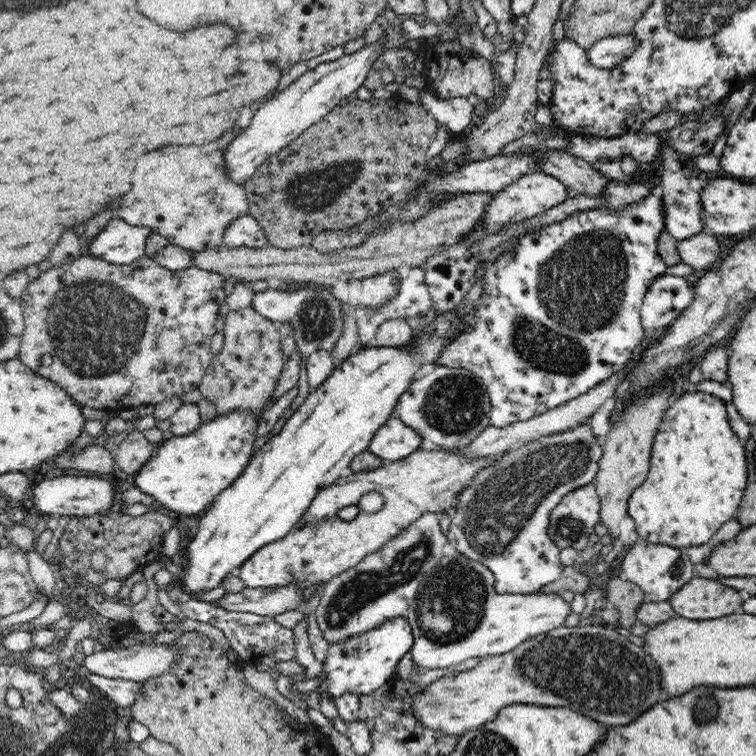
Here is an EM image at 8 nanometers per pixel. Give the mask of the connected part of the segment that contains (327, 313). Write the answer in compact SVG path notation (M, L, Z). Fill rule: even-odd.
M266 287L262 291L255 291L251 300L251 308L264 318L273 320L275 323L290 324L296 348L302 356L308 356L318 349L333 351L342 332L343 318L342 306L330 287L322 287L314 291L310 289L291 290L289 293Z

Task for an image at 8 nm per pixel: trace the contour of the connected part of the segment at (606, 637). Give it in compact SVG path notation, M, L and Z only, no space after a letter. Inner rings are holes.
M604 624L585 627L562 625L529 638L506 654L481 658L479 664L470 670L452 672L438 678L438 681L416 693L412 704L414 719L418 719L422 727L457 737L467 730L492 722L504 706L520 703L565 707L608 728L624 726L652 708L660 696L658 686L660 673L654 659L642 651L642 646L631 644L626 636L616 633L615 627Z

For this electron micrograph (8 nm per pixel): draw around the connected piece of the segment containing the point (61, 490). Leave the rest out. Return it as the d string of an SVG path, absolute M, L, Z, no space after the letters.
M62 476L40 482L32 488L33 508L39 516L44 514L59 514L68 517L87 517L96 514L106 514L107 508L114 502L114 487L106 480L87 476Z

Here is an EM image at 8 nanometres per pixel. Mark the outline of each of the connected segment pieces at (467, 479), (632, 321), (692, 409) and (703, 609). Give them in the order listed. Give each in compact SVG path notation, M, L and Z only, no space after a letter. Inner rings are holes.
M417 450L413 454L405 456L397 461L387 461L379 467L372 470L360 471L357 473L345 473L337 478L330 486L318 491L318 494L310 502L309 507L283 537L274 542L269 542L259 548L250 558L247 558L235 571L237 577L250 588L282 588L284 586L304 587L305 593L301 601L307 602L320 590L320 586L324 586L331 578L358 566L366 556L378 552L382 546L386 546L386 542L392 542L394 538L398 538L398 534L402 534L404 530L408 530L418 518L422 518L422 514L446 514L450 510L454 510L457 506L460 494L464 490L468 490L472 486L472 482L476 480L476 476L482 470L488 470L490 466L494 466L494 462L498 462L499 456L483 456L468 457L462 454L462 450L457 452L448 452L448 450ZM377 492L382 498L382 508L378 512L358 512L352 520L342 520L340 518L340 510L346 506L360 506L360 500L364 494Z
M656 188L648 199L635 203L635 206L628 208L626 211L590 210L576 212L562 222L554 222L540 227L532 236L521 238L520 243L515 246L511 253L504 255L493 265L488 265L485 268L483 263L478 264L474 282L478 275L483 275L485 285L483 286L484 290L479 305L474 310L475 316L471 319L468 331L459 335L442 350L437 364L452 369L466 369L481 378L487 386L488 396L491 400L490 425L505 427L544 414L547 410L566 404L569 400L588 392L628 365L628 362L632 360L635 348L638 348L640 342L644 340L640 315L643 298L649 289L650 283L655 278L665 274L666 264L657 255L658 236L664 231L663 211L661 190Z
M698 390L686 391L669 404L653 444L648 478L630 493L627 514L633 518L639 537L648 542L676 549L700 546L710 540L724 522L736 516L748 478L744 444L728 426L724 402Z
M694 577L690 579L676 593L672 594L667 601L678 616L697 621L720 618L737 612L742 602L744 602L738 590L724 588L722 584L716 582L713 578L706 577Z

